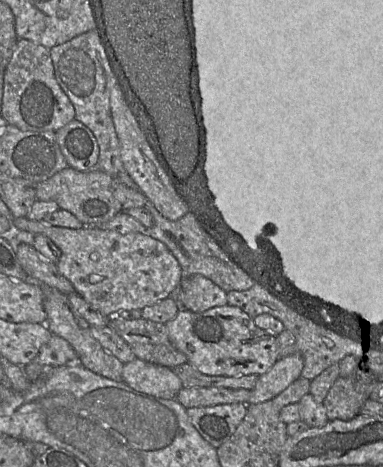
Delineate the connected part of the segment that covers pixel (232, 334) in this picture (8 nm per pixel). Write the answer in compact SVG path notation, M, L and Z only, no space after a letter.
M224 305L203 312L180 308L175 318L165 323L171 343L187 356L187 363L211 376L262 375L279 359L278 338L254 323L254 318L236 306Z

